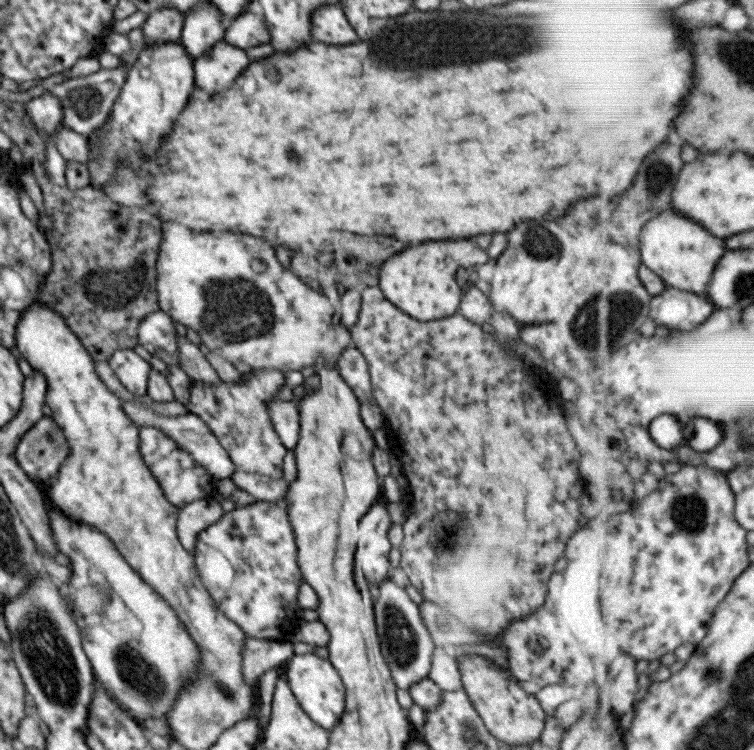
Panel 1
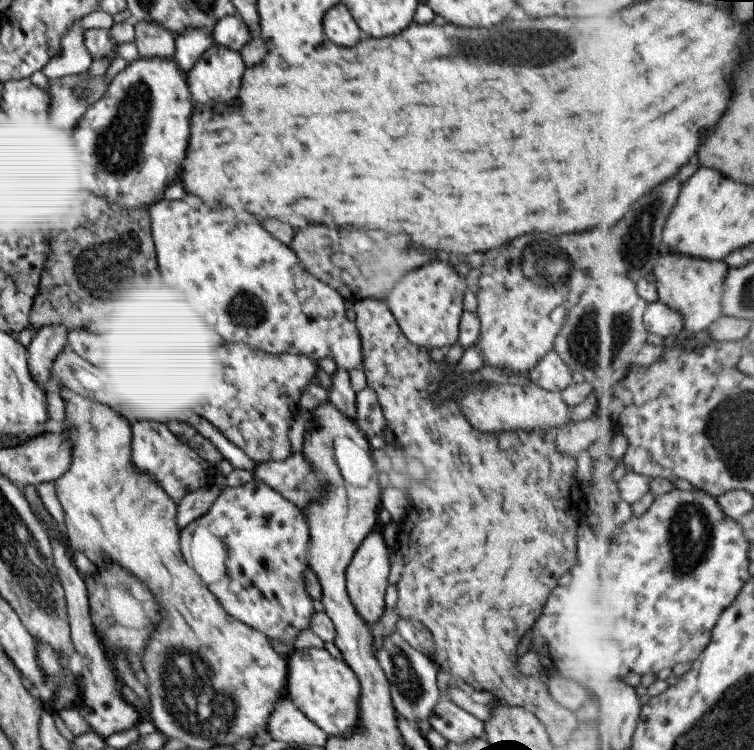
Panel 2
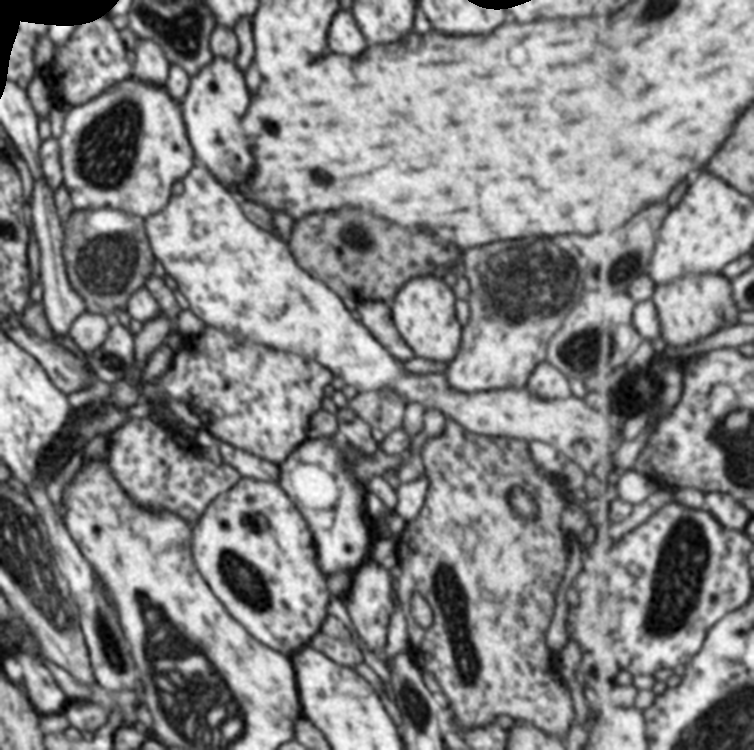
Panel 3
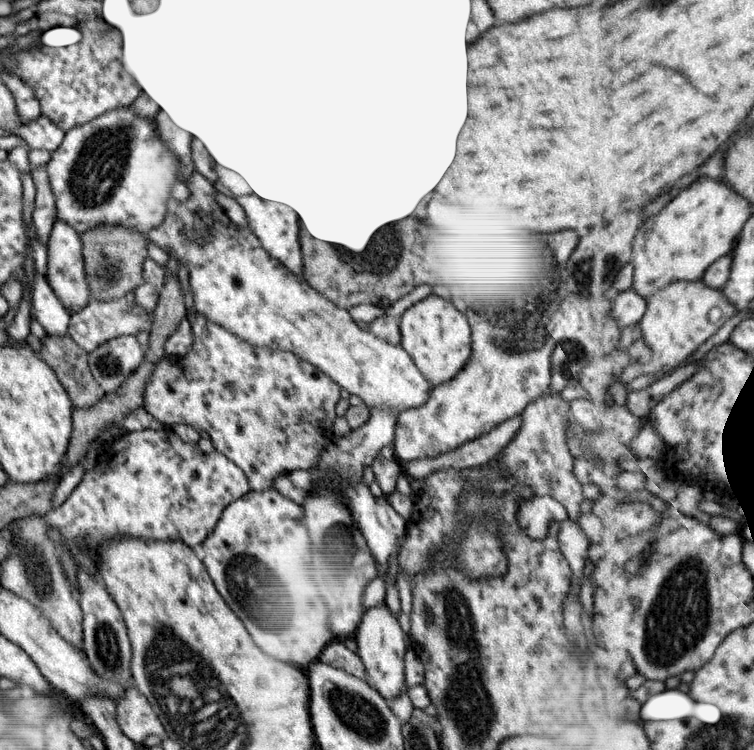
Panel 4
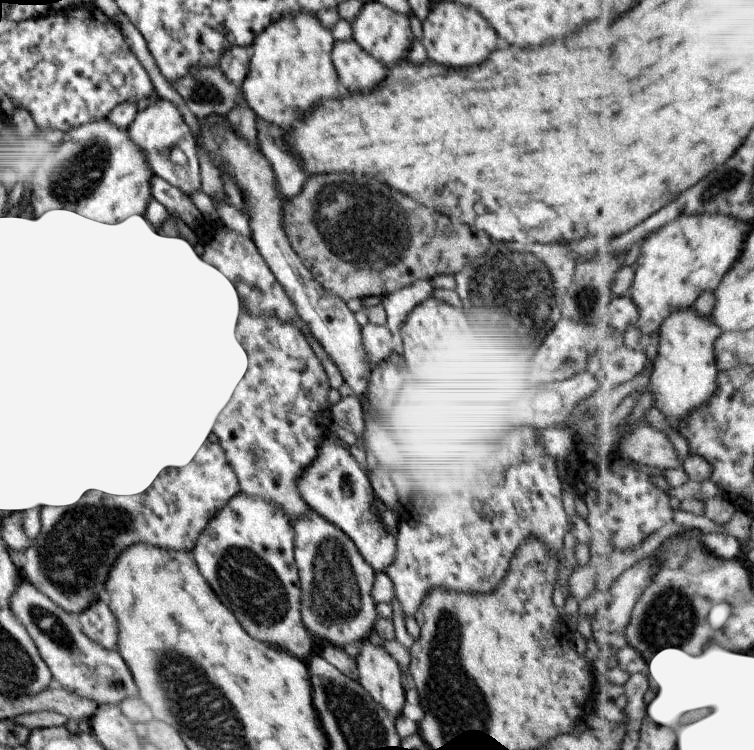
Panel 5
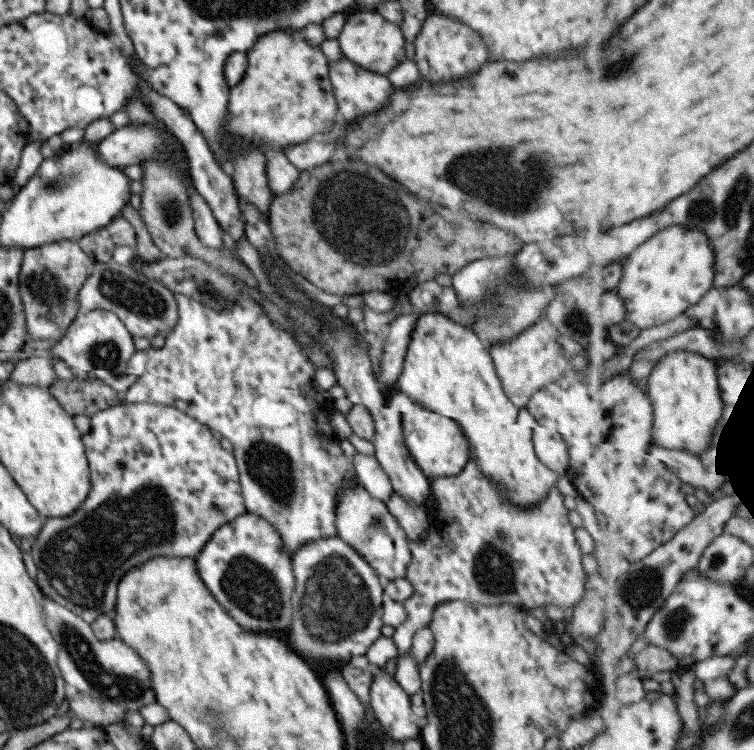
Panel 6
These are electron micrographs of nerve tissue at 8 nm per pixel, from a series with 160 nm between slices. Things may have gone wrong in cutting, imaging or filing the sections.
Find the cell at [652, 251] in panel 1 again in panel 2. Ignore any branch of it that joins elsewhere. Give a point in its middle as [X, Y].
[694, 286]

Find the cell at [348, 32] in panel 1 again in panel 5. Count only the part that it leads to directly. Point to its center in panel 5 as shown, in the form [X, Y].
[357, 71]

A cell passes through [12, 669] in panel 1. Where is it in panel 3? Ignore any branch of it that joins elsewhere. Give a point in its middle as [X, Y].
[14, 724]

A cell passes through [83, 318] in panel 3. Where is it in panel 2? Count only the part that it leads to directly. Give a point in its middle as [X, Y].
[92, 348]

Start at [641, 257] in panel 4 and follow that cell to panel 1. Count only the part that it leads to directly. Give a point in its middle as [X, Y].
[730, 194]

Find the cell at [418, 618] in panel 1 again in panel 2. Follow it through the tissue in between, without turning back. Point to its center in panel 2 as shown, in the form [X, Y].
[412, 677]

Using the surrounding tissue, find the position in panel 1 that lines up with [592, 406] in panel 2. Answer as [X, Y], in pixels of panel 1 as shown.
[592, 395]

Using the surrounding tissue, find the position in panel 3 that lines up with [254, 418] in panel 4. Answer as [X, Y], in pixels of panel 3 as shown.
[248, 410]

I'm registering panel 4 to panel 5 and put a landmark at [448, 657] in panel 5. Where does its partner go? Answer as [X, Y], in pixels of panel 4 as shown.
[454, 665]

